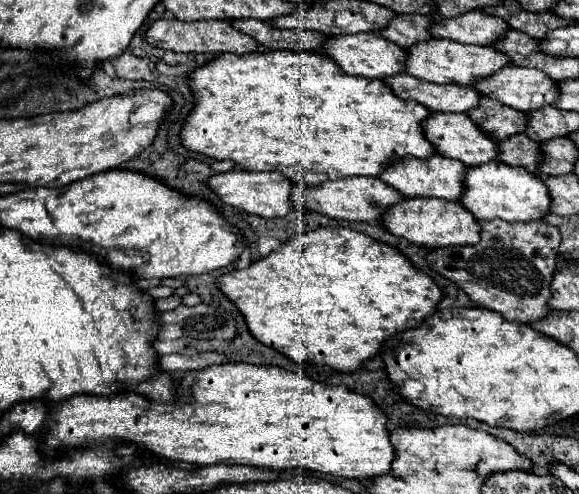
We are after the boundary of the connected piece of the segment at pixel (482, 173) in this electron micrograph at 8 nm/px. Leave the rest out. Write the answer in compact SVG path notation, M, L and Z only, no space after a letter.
M496 160L468 166L466 170L460 204L468 208L468 212L472 212L478 220L540 220L544 214L548 214L548 190L536 174L528 174L522 168L512 168Z

